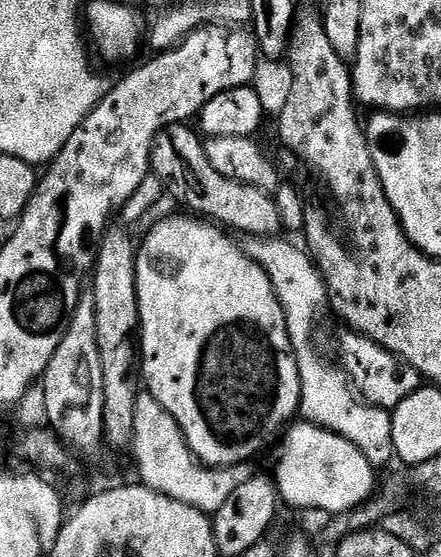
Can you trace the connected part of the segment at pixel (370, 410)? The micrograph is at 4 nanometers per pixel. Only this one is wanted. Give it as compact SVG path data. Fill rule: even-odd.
M294 317L287 320L287 338L291 340L291 351L295 356L297 369L299 370L299 410L302 418L308 423L316 423L318 427L324 427L326 431L332 431L348 439L353 445L357 445L357 449L370 461L372 467L382 469L395 455L395 446L392 443L391 433L391 412L382 411L380 407L371 407L363 402L349 386L348 380L345 378L342 370L335 365L330 367L319 356L319 351L315 348L315 327L313 324L314 322L307 321L301 325L300 320Z

